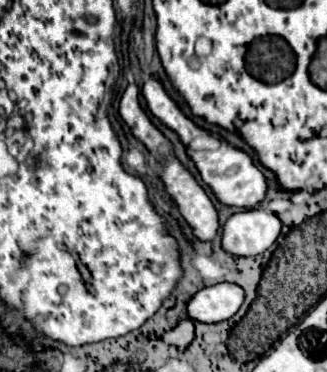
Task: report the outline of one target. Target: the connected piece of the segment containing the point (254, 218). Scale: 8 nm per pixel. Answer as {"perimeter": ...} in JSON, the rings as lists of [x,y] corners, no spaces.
{"perimeter":[[[261,208],[233,214],[223,224],[221,248],[233,256],[257,256],[267,252],[281,234],[281,220]]]}

